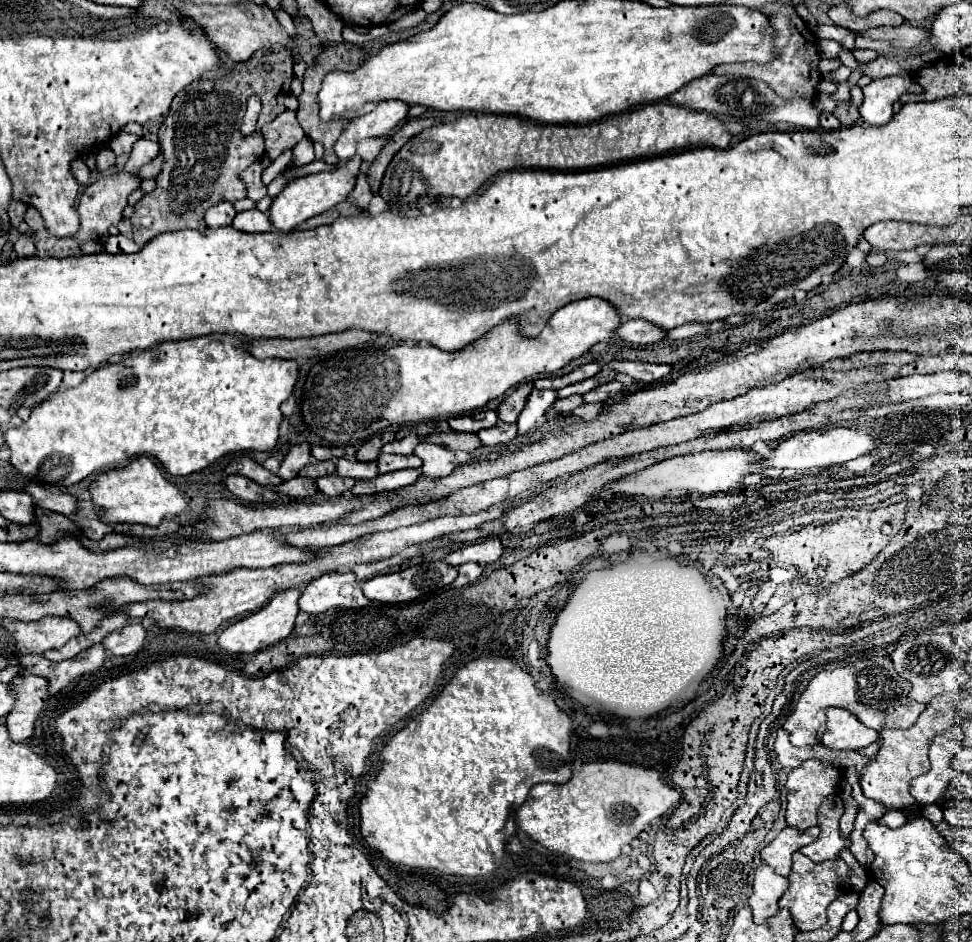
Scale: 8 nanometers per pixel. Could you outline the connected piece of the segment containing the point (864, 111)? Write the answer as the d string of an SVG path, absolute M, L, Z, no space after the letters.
M893 75L875 79L863 87L863 103L859 107L859 113L863 121L869 125L885 125L893 115L891 105L903 93L921 93L921 91L923 87L919 87L913 77Z

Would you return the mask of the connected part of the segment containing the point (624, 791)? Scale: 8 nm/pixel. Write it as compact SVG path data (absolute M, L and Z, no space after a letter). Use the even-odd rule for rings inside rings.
M593 761L585 763L579 771L573 771L573 777L563 783L537 783L525 803L515 811L515 823L521 827L533 841L541 843L543 847L565 853L579 861L589 863L603 863L613 861L621 855L621 847L629 845L633 839L639 837L653 821L667 817L679 805L679 793L663 783L661 773L655 769L645 769L641 765L627 765L619 761Z

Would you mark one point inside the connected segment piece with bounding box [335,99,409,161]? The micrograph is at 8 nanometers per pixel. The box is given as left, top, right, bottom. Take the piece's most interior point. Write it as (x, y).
(388, 115)

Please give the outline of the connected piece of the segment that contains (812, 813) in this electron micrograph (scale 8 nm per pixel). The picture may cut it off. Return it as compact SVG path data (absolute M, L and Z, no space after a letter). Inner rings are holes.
M815 759L805 761L799 769L793 769L787 777L787 825L805 831L817 825L817 809L821 801L835 793L843 775L831 765L823 765Z

